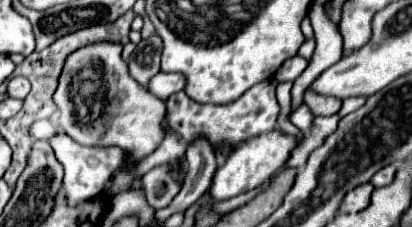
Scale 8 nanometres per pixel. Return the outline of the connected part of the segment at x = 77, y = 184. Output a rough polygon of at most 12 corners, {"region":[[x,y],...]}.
{"region":[[65,132],[49,144],[65,168],[71,206],[99,194],[127,158],[121,148],[79,146]]}

